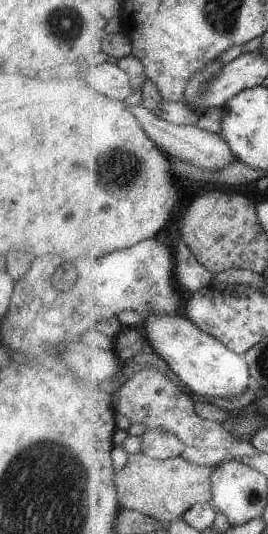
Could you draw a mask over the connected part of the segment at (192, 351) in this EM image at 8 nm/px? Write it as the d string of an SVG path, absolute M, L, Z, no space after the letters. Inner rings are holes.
M158 315L141 324L148 334L149 344L165 360L182 382L205 398L235 400L250 388L250 364L243 355L231 351L224 340L214 338L199 329L185 315Z

